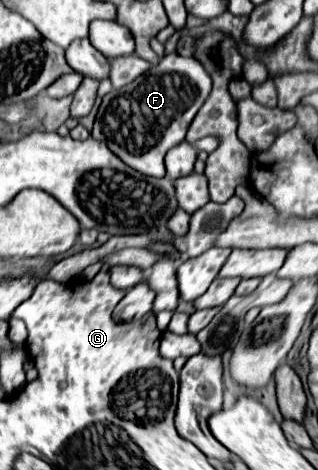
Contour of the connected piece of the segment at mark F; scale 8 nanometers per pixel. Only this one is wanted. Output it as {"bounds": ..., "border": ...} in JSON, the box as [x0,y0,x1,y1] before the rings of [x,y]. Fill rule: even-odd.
{"bounds":[92,53,212,177],"border":[[[178,53],[164,55],[158,65],[134,79],[128,87],[112,91],[104,99],[102,123],[92,137],[102,141],[116,157],[120,157],[134,171],[148,177],[164,177],[164,155],[174,145],[182,143],[186,131],[212,91],[212,77],[196,59]]]}

